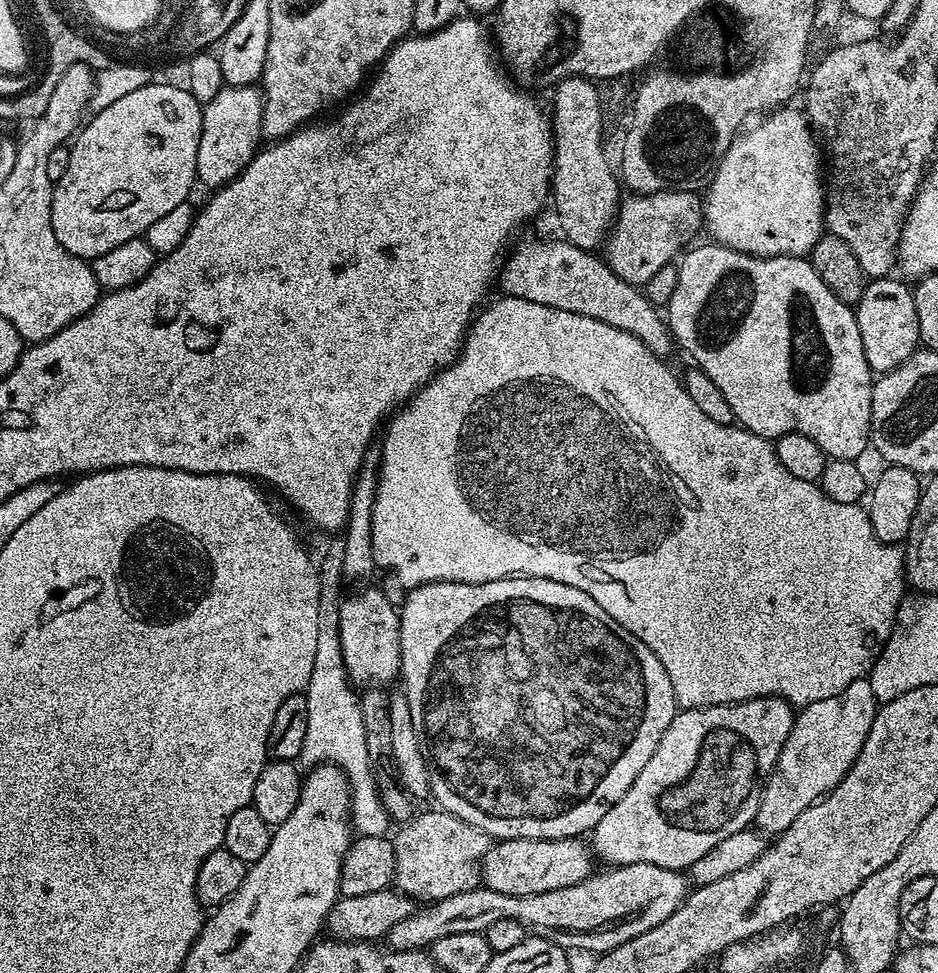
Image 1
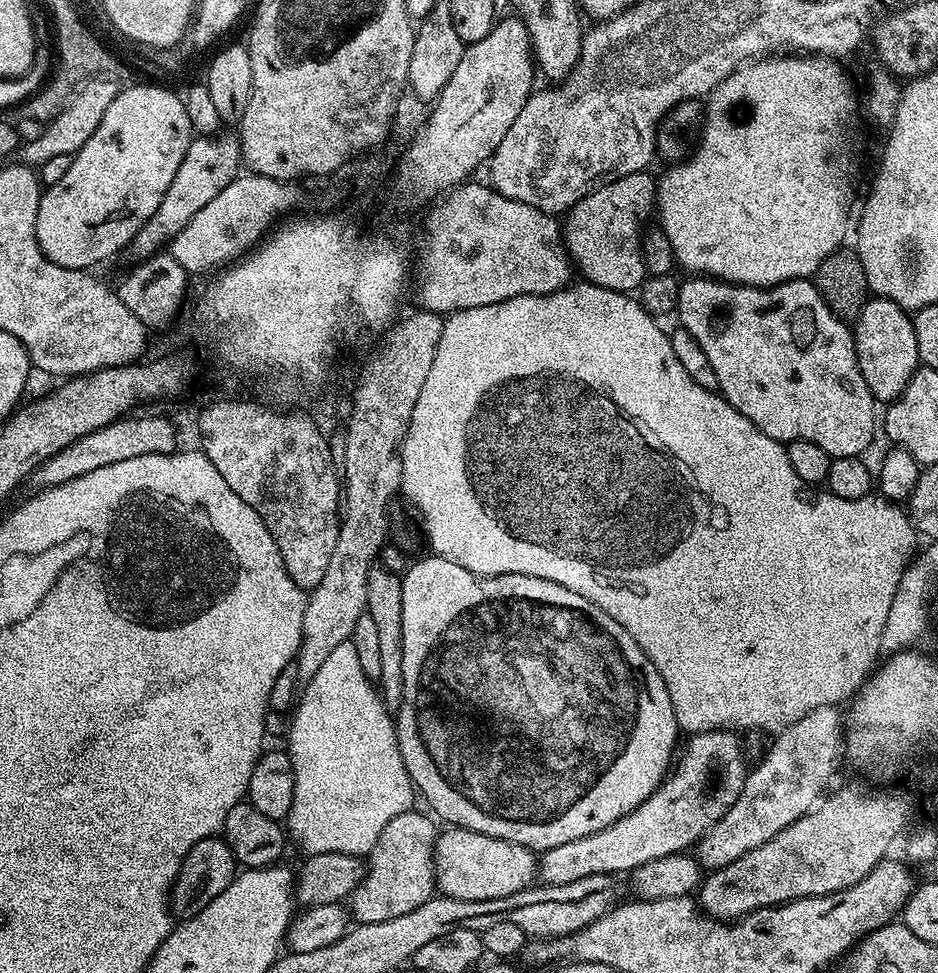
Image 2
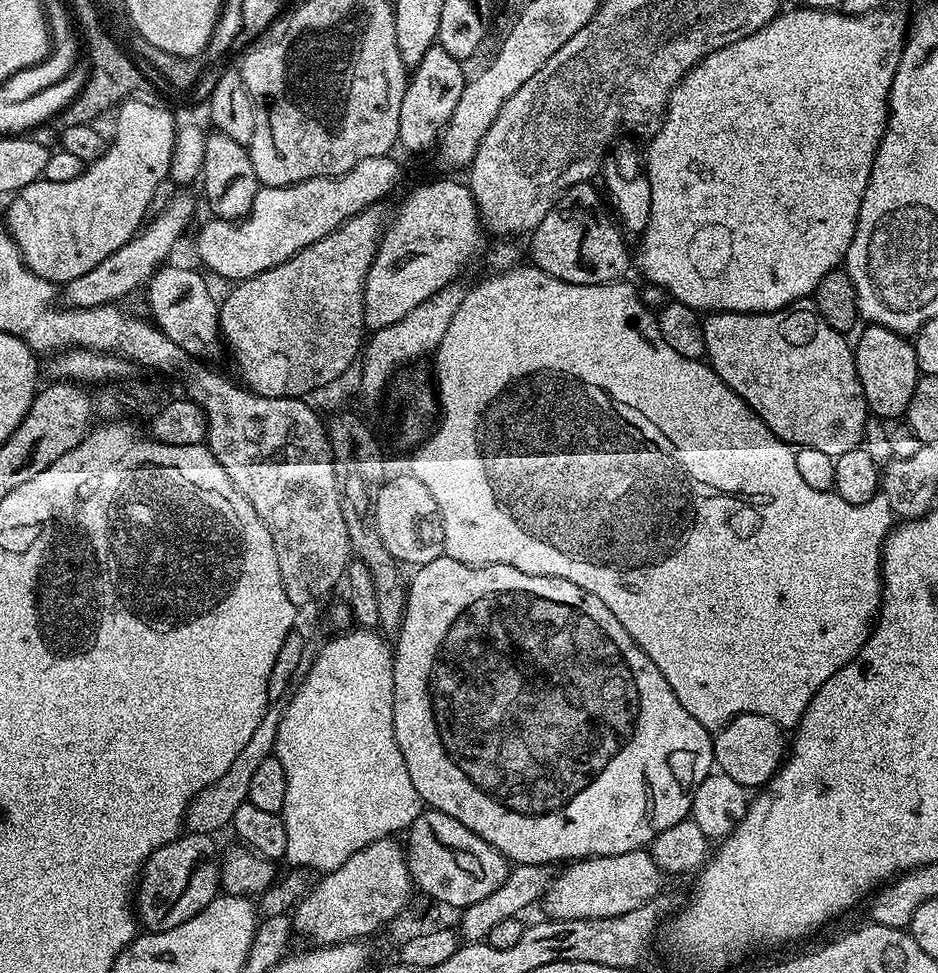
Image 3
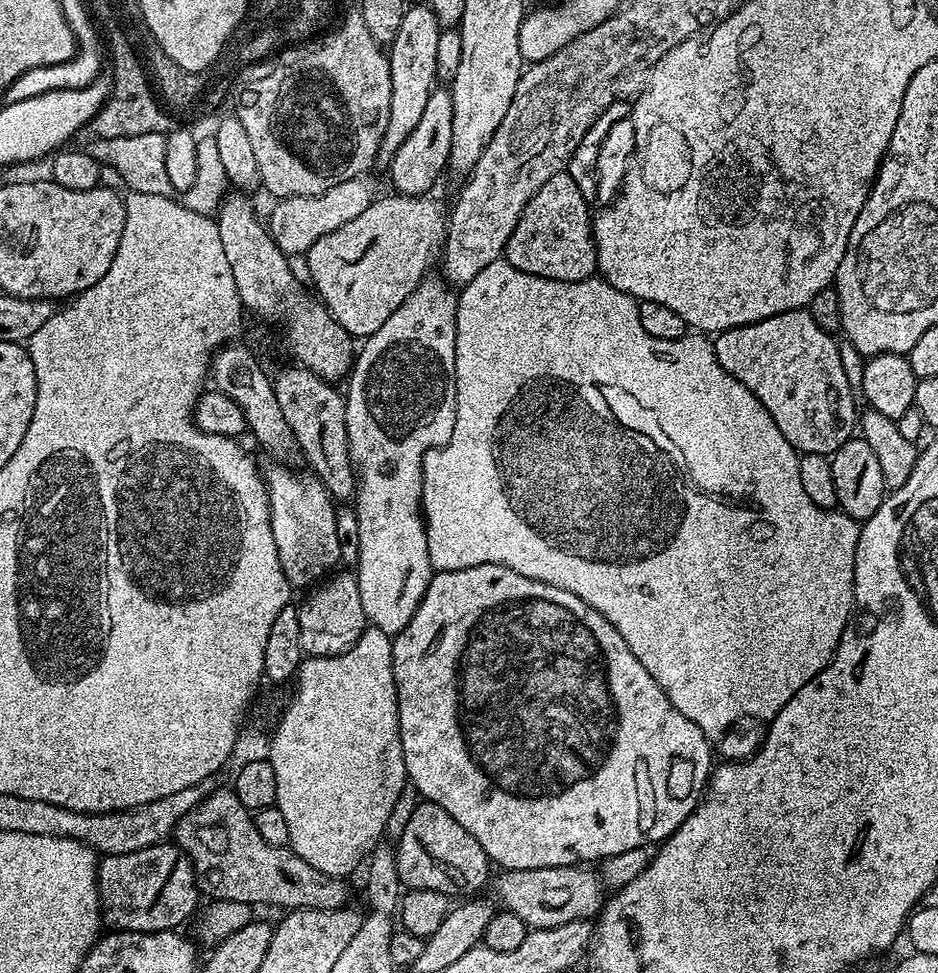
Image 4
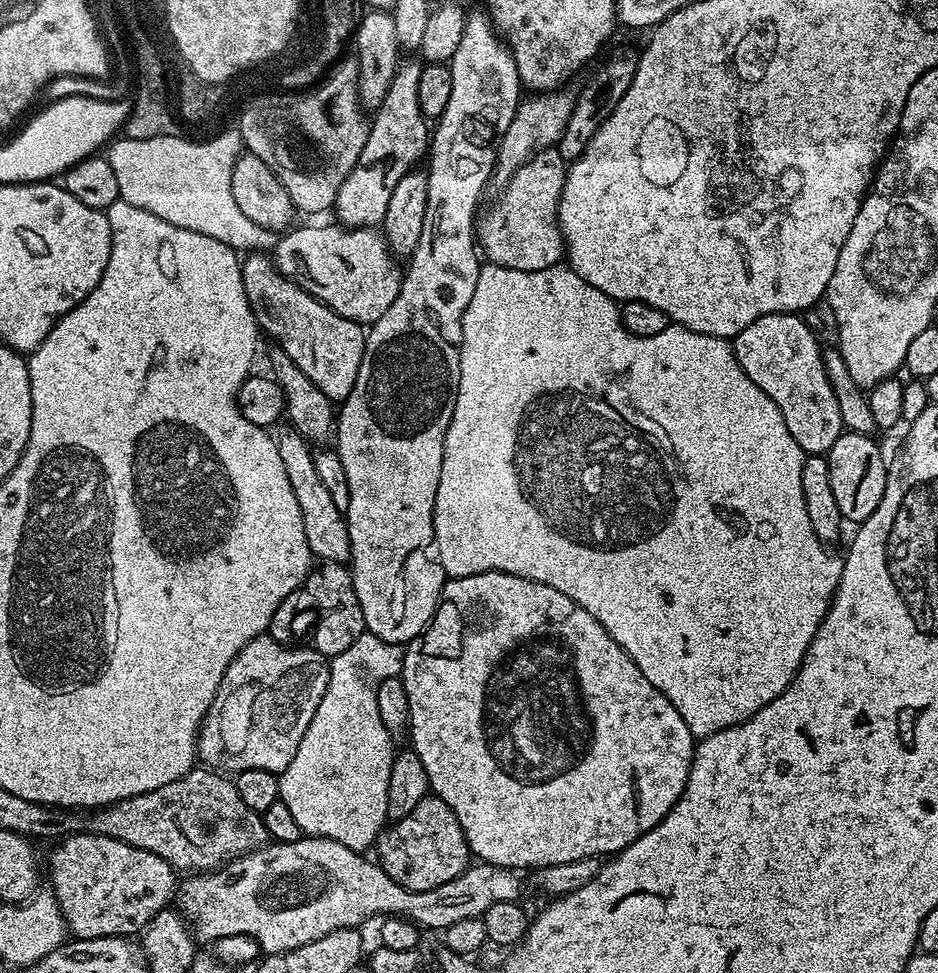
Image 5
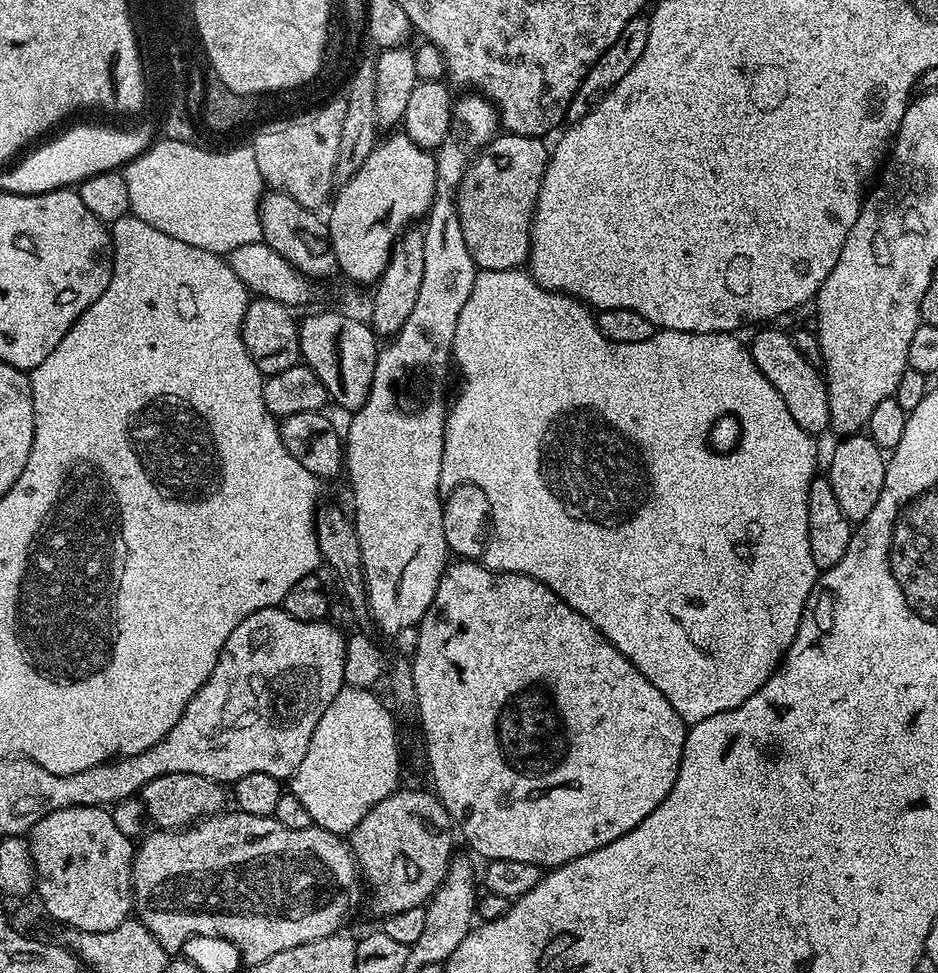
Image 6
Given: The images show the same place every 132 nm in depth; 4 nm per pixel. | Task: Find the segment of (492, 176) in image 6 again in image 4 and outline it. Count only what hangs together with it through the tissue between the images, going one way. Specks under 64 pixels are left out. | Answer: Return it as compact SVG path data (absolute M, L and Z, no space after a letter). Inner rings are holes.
M567 170L554 174L546 186L539 188L530 198L526 210L514 226L514 234L504 247L503 259L514 270L534 274L538 278L550 278L558 282L582 282L597 275L596 246L592 242L593 213L590 203L582 198L577 183Z

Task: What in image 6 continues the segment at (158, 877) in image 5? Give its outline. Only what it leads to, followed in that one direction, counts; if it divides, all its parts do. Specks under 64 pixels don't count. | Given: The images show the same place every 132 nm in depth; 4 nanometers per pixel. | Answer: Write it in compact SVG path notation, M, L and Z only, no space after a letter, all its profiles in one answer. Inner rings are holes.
M78 806L54 810L43 816L32 827L27 837L32 852L33 866L36 868L35 895L40 895L39 903L60 923L60 926L76 928L80 932L105 932L114 930L134 912L132 899L132 857L134 840L116 825L109 809L104 806Z

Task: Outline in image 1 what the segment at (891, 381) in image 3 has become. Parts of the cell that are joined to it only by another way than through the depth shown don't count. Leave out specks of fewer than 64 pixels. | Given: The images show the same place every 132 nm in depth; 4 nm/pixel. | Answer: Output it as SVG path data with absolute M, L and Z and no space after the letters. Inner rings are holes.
M872 278L864 285L862 298L854 306L856 321L858 322L858 334L862 334L862 350L866 350L866 362L872 368L873 373L883 374L902 366L906 358L910 358L921 347L920 331L918 330L918 310L914 310L913 289L908 288L903 279Z

